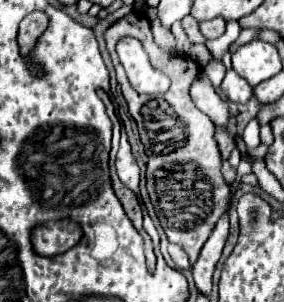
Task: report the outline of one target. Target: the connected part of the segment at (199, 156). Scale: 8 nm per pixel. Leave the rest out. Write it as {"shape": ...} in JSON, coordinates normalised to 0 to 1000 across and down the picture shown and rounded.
{"shape":[[[581,185],[574,212],[560,225],[581,225],[581,245],[602,258],[602,291],[581,311],[511,318],[511,311],[482,311],[468,291],[426,291],[426,298],[454,344],[454,371],[482,404],[496,470],[525,517],[525,536],[518,536],[525,656],[546,682],[546,702],[560,715],[560,735],[567,735],[595,801],[644,815],[644,828],[665,841],[665,861],[680,874],[694,861],[722,795],[736,788],[750,748],[764,742],[771,715],[799,695],[813,649],[806,649],[806,616],[792,609],[778,563],[771,563],[778,510],[771,510],[764,470],[750,457],[757,411],[665,325],[665,285],[687,265],[687,252],[701,245],[701,212],[687,212],[680,199],[665,212],[665,199],[637,192],[637,185]]]}

